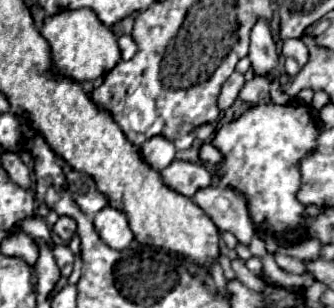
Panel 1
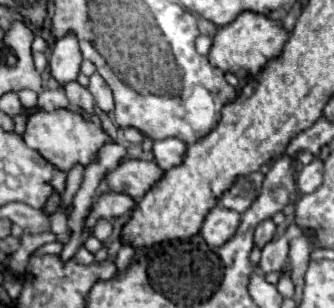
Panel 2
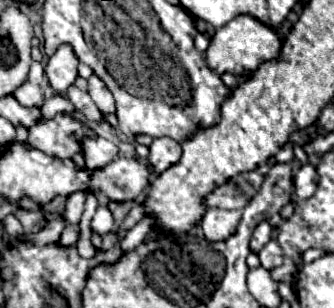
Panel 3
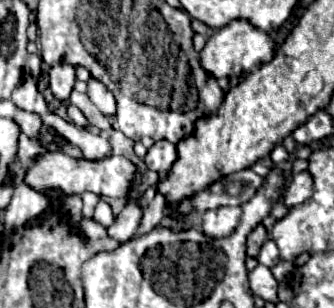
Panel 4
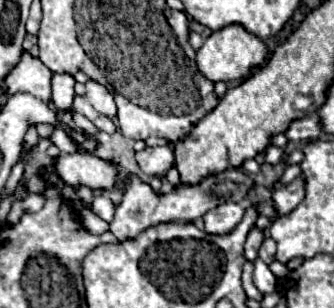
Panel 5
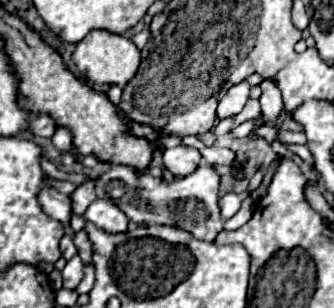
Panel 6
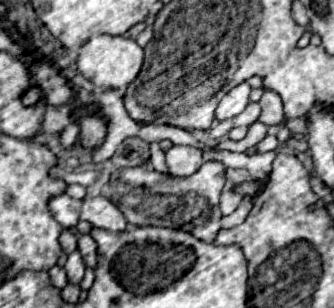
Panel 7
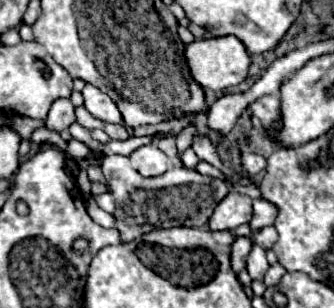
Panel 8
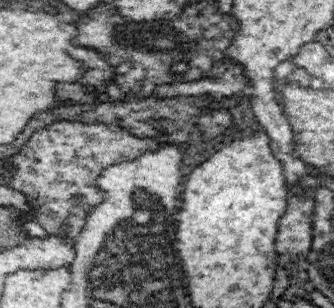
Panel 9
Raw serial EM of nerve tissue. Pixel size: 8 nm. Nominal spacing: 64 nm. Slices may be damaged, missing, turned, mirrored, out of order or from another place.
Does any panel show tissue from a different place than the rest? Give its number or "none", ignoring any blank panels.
9

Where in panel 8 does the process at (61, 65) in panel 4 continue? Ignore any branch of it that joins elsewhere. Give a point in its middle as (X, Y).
(62, 114)

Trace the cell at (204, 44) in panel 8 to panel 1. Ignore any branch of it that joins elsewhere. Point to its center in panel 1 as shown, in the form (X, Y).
(81, 48)

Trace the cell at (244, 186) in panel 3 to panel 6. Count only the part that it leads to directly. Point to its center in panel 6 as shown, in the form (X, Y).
(190, 204)

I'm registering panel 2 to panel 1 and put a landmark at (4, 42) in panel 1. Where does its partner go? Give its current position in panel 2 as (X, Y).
(329, 42)

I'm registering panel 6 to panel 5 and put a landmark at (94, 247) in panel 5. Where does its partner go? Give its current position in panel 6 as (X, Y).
(239, 247)

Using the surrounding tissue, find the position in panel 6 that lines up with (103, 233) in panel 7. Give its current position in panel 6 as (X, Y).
(103, 233)

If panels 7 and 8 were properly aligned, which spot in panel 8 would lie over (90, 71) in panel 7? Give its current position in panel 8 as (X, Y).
(243, 71)

